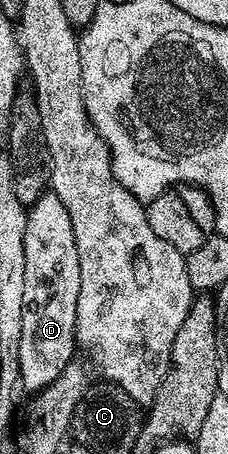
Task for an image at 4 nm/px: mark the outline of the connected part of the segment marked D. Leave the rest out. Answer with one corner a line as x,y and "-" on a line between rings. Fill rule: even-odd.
51,190
45,192
36,199
27,209
28,217
26,218
25,230
25,285
23,287
22,297
22,334
21,342
18,345
18,366
20,367
19,383
23,391
28,394
41,392
54,378
58,378
66,370
66,366
73,363
75,352
78,352
76,342
76,315
78,314
78,289
82,286
82,266
78,266
78,242
74,242
74,226
70,226
70,214
66,206
62,206
62,198
58,198

